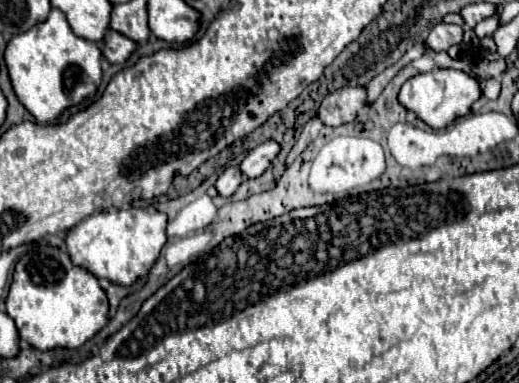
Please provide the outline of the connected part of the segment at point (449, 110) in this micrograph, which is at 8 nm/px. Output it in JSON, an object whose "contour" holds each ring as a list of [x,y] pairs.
{"contour":[[[439,69],[437,73],[421,73],[409,79],[399,93],[399,101],[419,119],[423,119],[433,129],[445,129],[457,117],[463,117],[471,111],[471,105],[481,97],[479,81],[457,69]]]}

